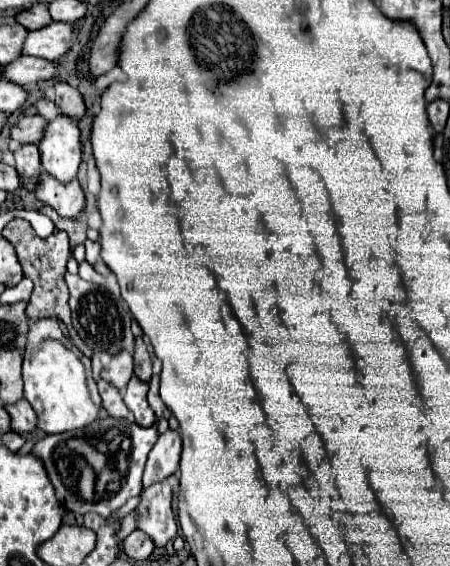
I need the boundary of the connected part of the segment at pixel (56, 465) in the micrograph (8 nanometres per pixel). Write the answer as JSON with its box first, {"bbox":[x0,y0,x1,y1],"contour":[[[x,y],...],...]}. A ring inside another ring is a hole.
{"bbox":[32,418,158,518],"contour":[[[96,418],[90,426],[84,426],[80,430],[70,430],[62,434],[52,434],[36,442],[32,454],[36,454],[48,472],[48,478],[56,490],[56,498],[62,502],[62,506],[74,514],[86,514],[94,512],[102,518],[108,518],[114,514],[128,498],[138,496],[142,490],[142,472],[144,464],[148,458],[148,450],[156,444],[158,432],[156,424],[150,428],[138,428],[136,424],[128,420],[118,420],[118,418]],[[94,458],[104,458],[102,464],[96,464]]]}

